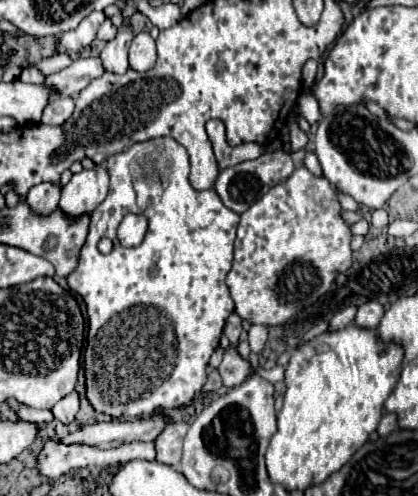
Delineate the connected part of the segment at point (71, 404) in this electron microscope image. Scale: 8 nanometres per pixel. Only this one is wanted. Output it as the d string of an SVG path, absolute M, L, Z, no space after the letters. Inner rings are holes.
M72 390L66 398L62 398L60 402L56 402L54 406L52 406L52 414L54 414L54 418L58 418L60 422L64 422L64 424L68 424L68 422L72 422L74 420L74 416L76 416L76 412L78 412L78 408L80 408L80 398L78 398L78 392L76 390Z

